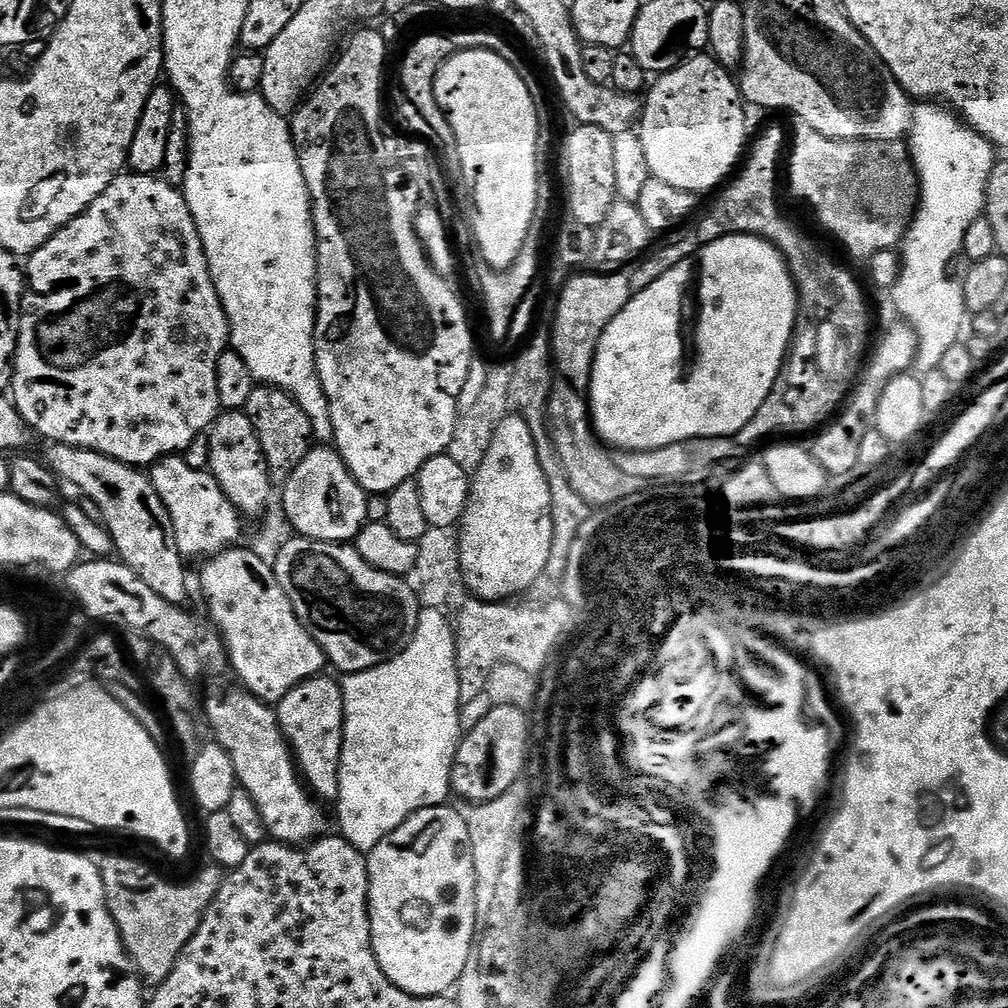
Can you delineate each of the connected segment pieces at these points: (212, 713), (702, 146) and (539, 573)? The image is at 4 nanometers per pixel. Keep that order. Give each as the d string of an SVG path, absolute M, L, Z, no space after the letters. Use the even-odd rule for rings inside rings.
M235 687L210 693L202 712L208 715L215 743L222 745L234 762L239 787L246 789L259 806L271 839L297 846L320 839L326 832L323 807L305 785L275 711L243 687Z
M711 54L693 55L691 58L685 59L684 63L678 65L677 68L672 68L668 72L657 75L655 80L656 85L648 92L648 101L643 101L640 123L638 125L638 133L640 132L640 152L644 155L645 166L652 171L649 173L651 173L655 179L667 182L670 186L678 186L678 190L703 194L703 192L710 191L711 188L713 188L713 190L719 189L721 185L733 175L734 169L741 163L742 157L746 152L744 139L748 136L748 120L744 117L746 101L740 94L739 83L734 79L733 73L729 71L729 69L723 68L723 66L716 61L716 57Z
M500 418L495 421L486 458L474 469L458 535L464 586L477 600L511 601L544 576L552 541L550 486L542 466L532 468L535 449L530 432L512 432L508 419Z

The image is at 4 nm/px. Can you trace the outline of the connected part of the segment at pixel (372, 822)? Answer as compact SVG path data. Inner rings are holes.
M423 607L419 614L415 637L402 654L396 655L395 658L387 660L378 667L372 667L368 671L347 673L340 683L344 698L344 741L340 759L340 798L335 801L334 808L336 808L337 818L340 819L339 835L343 836L345 840L349 840L359 852L367 854L374 850L374 846L378 846L378 842L382 842L382 838L386 838L394 830L398 830L398 826L402 826L402 822L406 822L406 818L410 818L410 814L423 808L441 807L447 801L444 799L452 792L452 767L456 761L456 751L460 748L462 739L462 727L460 728L462 701L459 698L455 629L451 619L440 608Z

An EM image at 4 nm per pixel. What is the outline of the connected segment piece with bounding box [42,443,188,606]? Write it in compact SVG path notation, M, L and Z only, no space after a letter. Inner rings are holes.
M49 443L47 447L42 455L43 463L61 481L69 480L74 487L81 488L83 499L98 506L100 520L110 534L115 555L166 602L187 605L186 557L178 550L170 514L166 506L162 506L162 498L158 498L158 490L154 490L151 479L145 473L143 476L139 467L123 464L106 454L72 448L69 444Z

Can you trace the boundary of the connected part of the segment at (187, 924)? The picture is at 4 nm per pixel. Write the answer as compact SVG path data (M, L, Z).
M128 856L99 857L100 877L106 894L106 906L114 918L124 949L143 983L155 986L170 978L186 942L194 938L208 904L222 883L219 867L208 866L189 884L171 884L144 864Z

